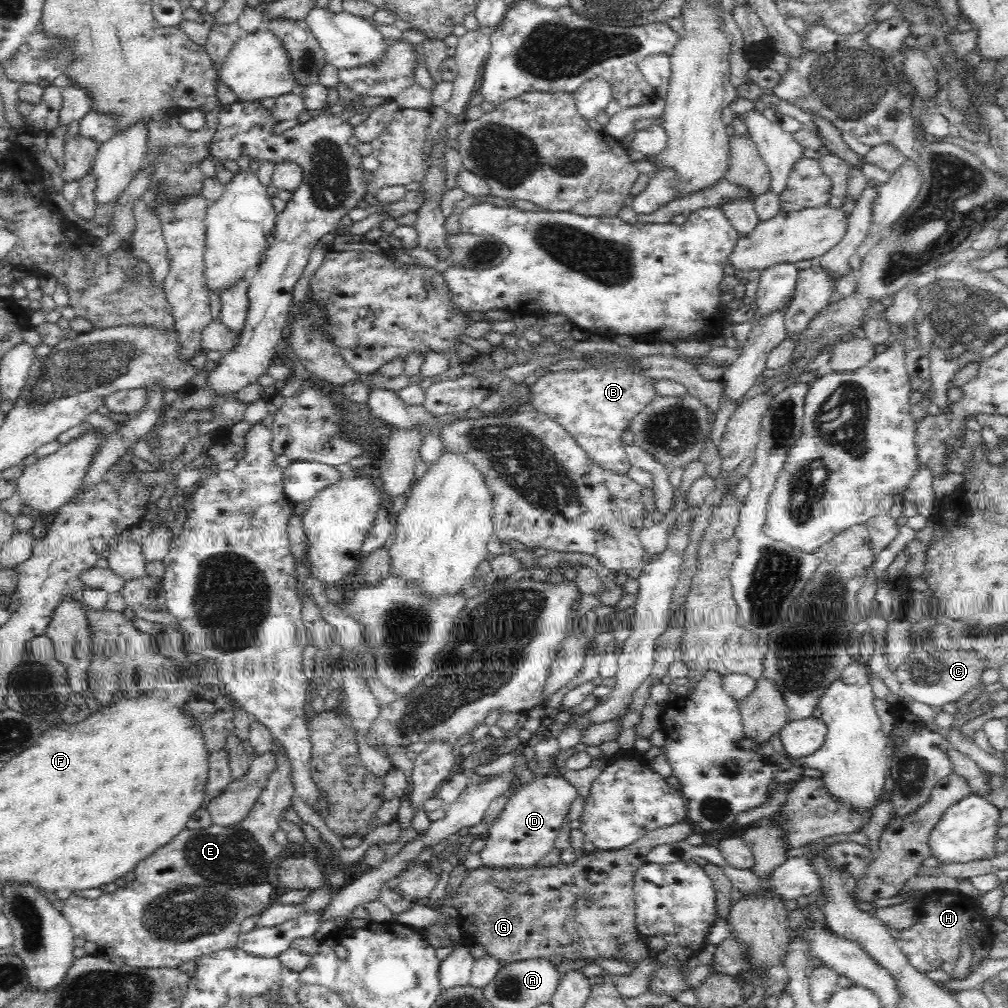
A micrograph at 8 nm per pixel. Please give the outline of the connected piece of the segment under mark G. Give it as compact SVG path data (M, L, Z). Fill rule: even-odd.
M684 820L653 830L638 838L636 842L616 850L596 851L583 854L574 862L558 862L549 867L533 865L527 868L507 870L507 868L490 869L479 866L468 870L468 876L462 880L454 894L446 894L436 902L440 908L450 907L459 913L461 927L469 936L480 942L491 954L497 958L501 966L510 962L526 960L526 958L547 958L551 964L560 964L564 960L576 958L618 958L620 946L634 940L639 940L638 929L634 925L635 894L633 878L635 872L646 864L646 854L658 844L670 844L686 840L693 834L701 834L695 830L696 825Z

